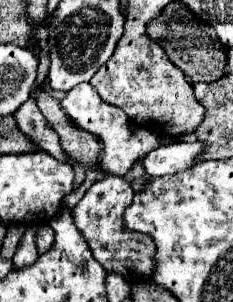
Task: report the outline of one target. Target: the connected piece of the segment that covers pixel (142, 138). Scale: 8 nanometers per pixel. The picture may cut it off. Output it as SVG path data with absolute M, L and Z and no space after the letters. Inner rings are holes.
M78 84L70 92L66 92L66 96L60 100L60 106L62 106L64 116L68 116L68 120L72 124L76 124L78 128L82 128L86 132L92 132L98 138L98 142L102 144L100 166L106 174L124 178L128 172L126 180L134 180L136 176L148 176L142 168L142 162L138 162L138 160L142 160L150 150L160 146L160 136L156 136L154 132L150 132L142 126L132 124L122 108L102 102L98 92L90 84ZM134 162L138 162L138 164L134 164Z

